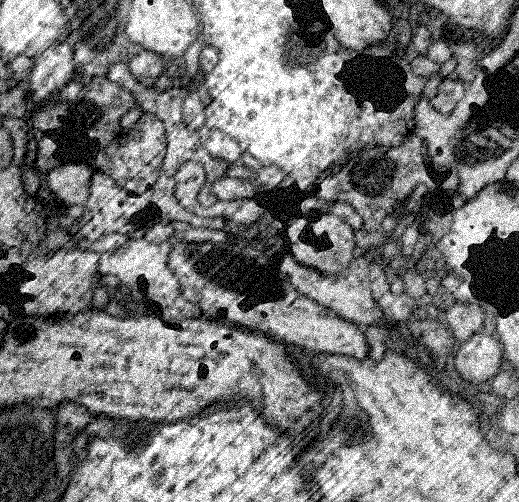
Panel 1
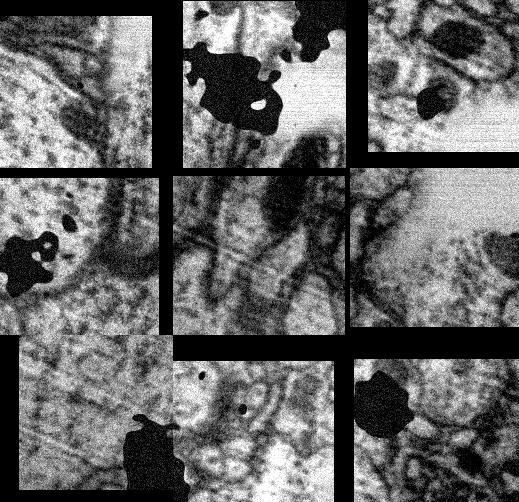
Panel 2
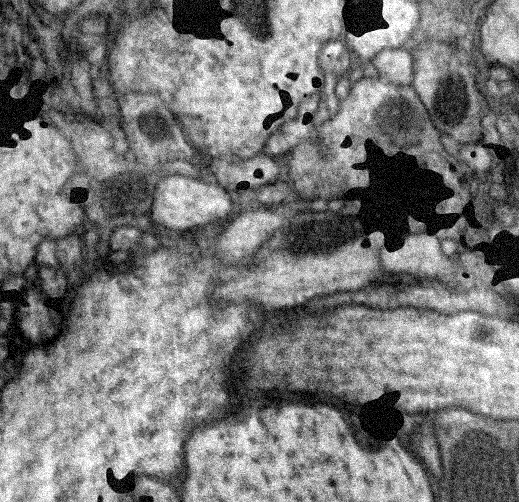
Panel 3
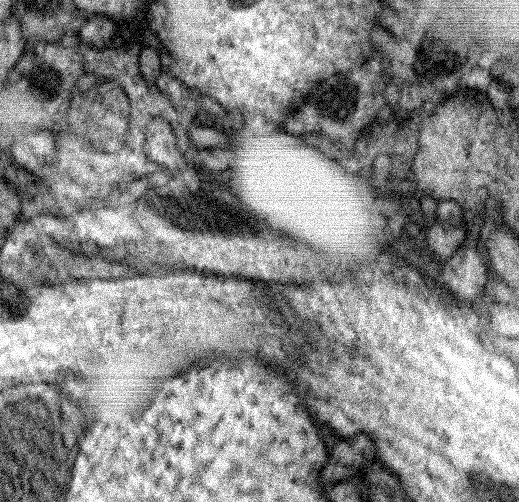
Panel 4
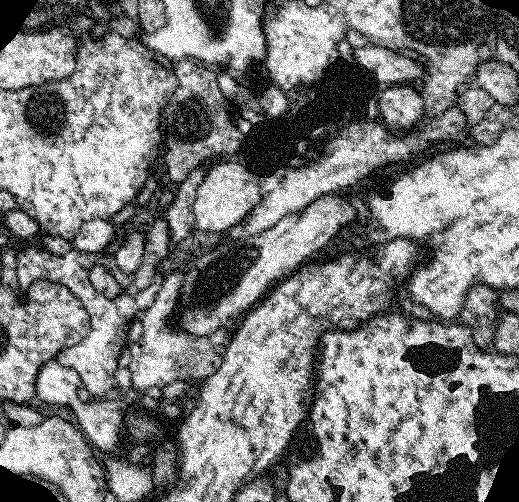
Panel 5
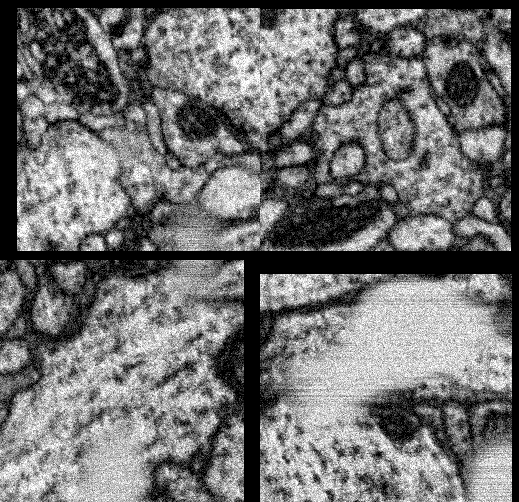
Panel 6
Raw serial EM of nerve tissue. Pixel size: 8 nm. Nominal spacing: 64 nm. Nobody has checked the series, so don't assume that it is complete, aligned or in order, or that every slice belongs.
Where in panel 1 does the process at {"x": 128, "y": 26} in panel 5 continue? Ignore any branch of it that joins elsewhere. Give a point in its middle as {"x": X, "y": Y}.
{"x": 422, "y": 66}

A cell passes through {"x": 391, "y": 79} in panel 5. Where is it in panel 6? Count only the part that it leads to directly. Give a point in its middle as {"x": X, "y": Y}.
{"x": 6, "y": 297}

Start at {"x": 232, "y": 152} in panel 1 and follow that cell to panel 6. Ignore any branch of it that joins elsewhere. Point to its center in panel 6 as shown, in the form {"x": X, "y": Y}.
{"x": 341, "y": 92}

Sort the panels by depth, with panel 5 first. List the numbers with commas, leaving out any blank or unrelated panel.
5, 1, 4, 6, 2, 3

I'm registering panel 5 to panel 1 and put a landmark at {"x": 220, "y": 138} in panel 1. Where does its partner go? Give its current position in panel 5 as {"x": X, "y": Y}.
{"x": 84, "y": 231}

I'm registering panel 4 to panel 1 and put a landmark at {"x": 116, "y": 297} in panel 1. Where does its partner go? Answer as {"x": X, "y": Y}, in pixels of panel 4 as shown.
{"x": 99, "y": 261}

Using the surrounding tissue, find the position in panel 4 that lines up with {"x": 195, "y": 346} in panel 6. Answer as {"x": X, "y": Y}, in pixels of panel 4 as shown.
{"x": 323, "y": 322}

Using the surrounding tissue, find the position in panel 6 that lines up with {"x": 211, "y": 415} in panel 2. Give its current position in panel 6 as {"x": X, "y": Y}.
{"x": 112, "y": 277}

